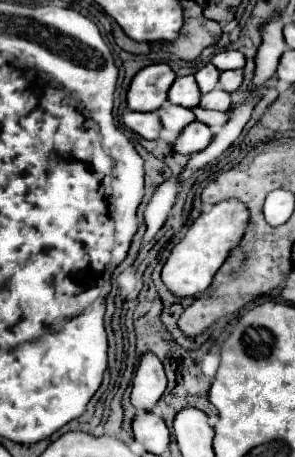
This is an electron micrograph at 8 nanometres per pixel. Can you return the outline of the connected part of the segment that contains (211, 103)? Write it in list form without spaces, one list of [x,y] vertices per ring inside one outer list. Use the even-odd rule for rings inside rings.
[[[220,88],[204,94],[200,98],[200,106],[202,108],[208,108],[208,110],[220,110],[220,112],[226,112],[228,106],[232,106],[232,96]]]

